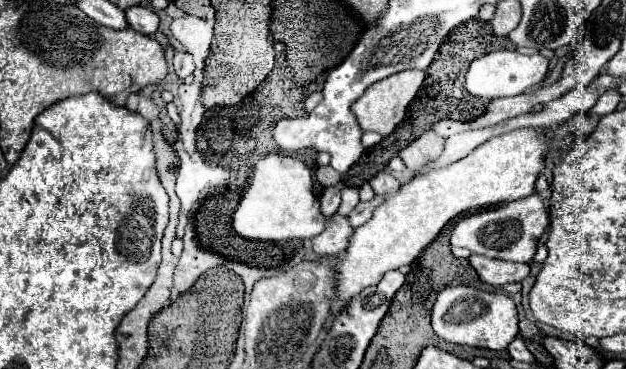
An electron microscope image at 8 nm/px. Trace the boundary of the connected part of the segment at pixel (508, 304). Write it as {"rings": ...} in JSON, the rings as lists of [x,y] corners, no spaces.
{"rings":[[[446,287],[440,291],[432,307],[432,329],[444,341],[492,351],[506,351],[520,331],[516,305],[508,295],[500,291],[486,293],[474,287]]]}

